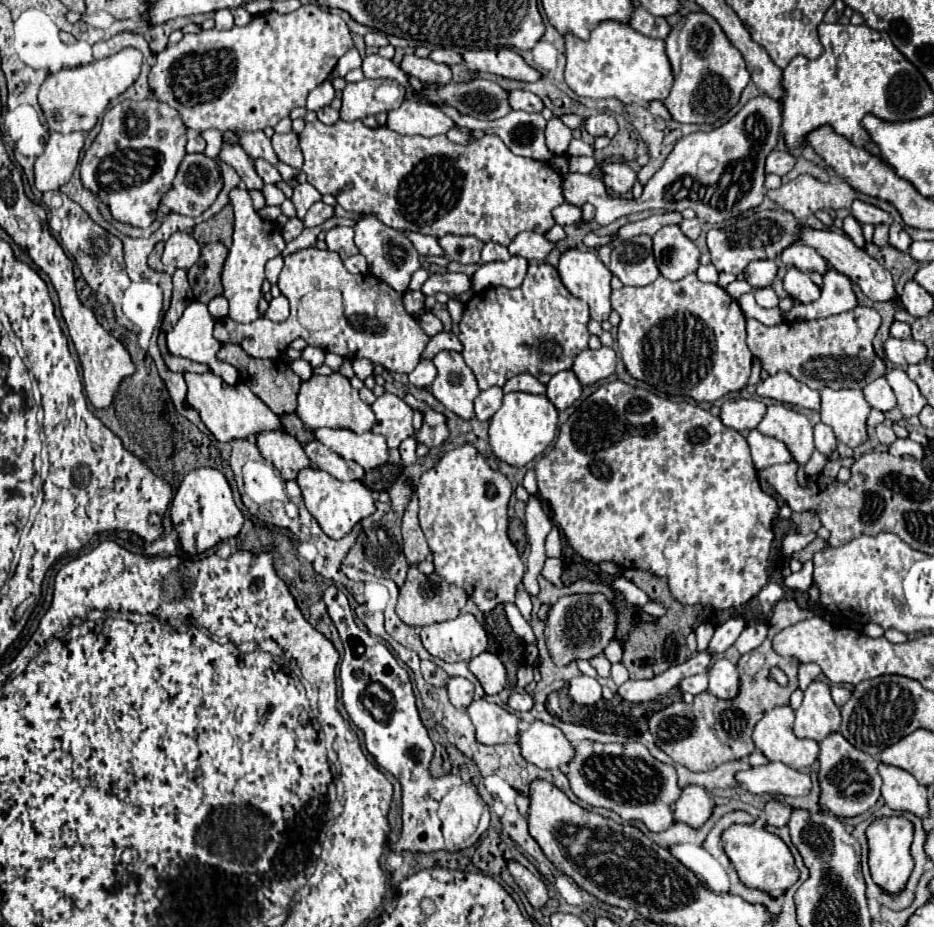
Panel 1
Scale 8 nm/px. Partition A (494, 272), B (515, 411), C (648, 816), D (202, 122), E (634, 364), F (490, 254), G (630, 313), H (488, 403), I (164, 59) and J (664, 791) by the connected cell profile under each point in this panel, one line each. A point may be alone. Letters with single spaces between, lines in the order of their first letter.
A
B
C J
D I
E G
F
H

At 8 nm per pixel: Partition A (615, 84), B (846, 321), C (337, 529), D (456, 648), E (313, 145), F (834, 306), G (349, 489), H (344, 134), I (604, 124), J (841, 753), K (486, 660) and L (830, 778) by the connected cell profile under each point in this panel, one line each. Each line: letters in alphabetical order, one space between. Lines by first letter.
A
B
C G
D
E H
F
I
J L
K

